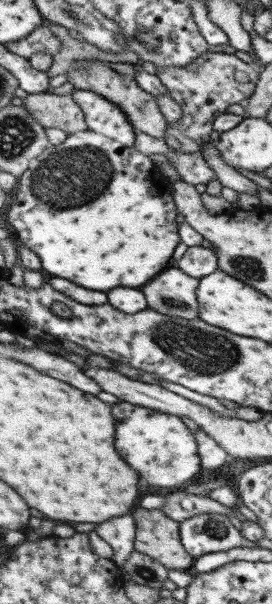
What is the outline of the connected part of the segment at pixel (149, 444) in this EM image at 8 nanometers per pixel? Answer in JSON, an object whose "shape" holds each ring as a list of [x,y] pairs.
{"shape":[[[129,402],[111,405],[111,417],[115,425],[113,447],[119,457],[151,487],[175,487],[187,483],[199,471],[193,433],[179,420],[179,416],[159,413],[151,408]]]}

